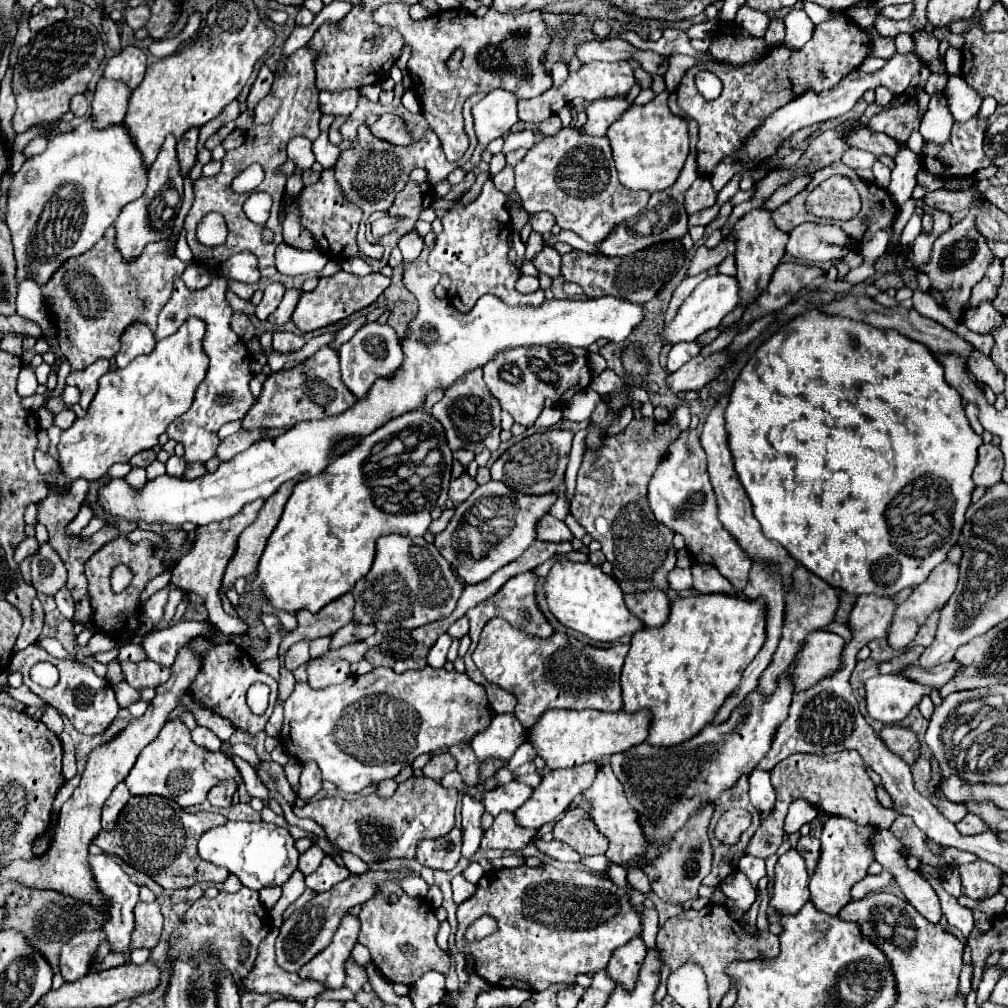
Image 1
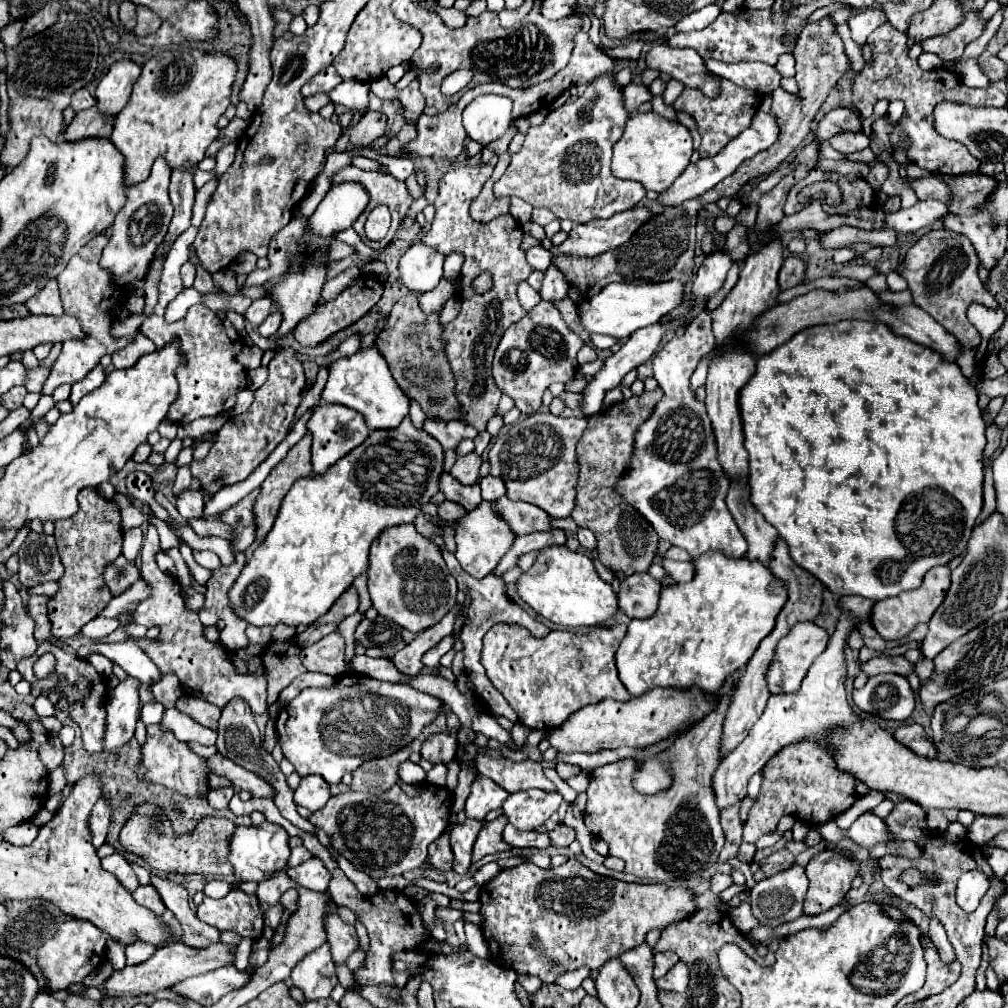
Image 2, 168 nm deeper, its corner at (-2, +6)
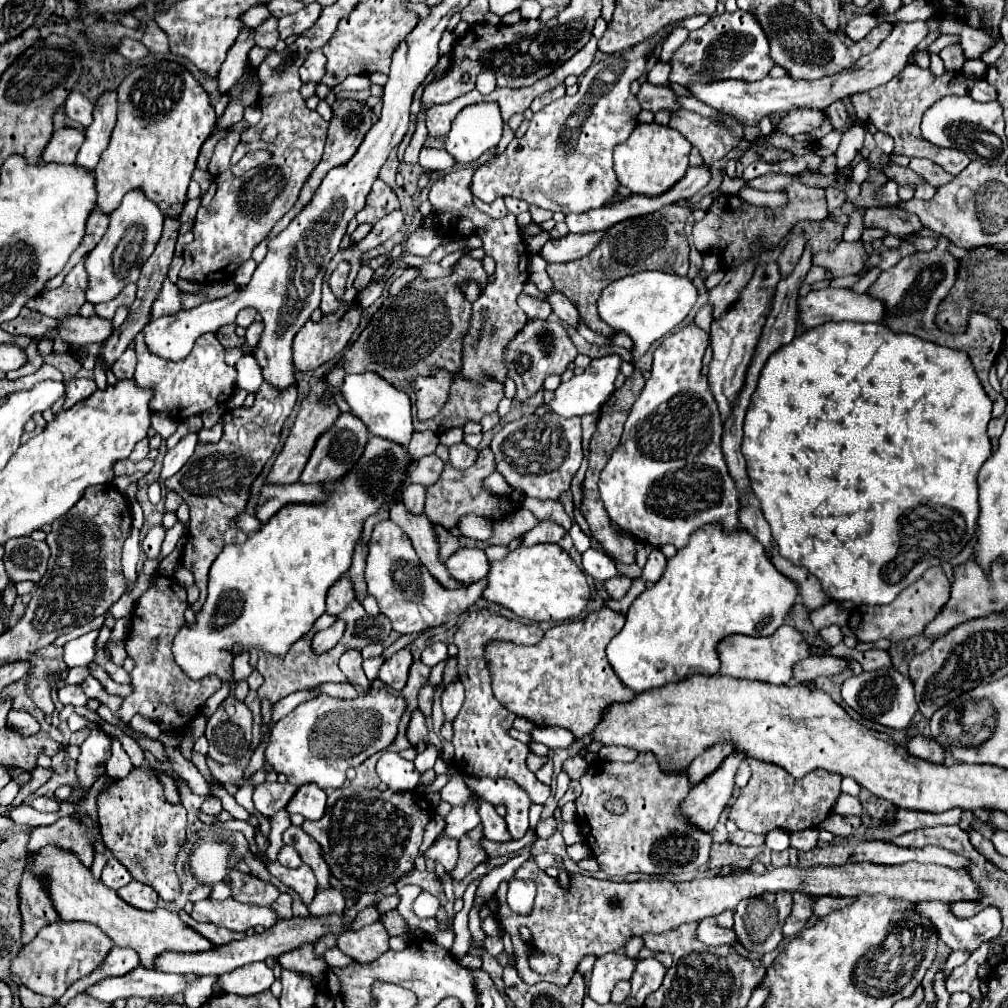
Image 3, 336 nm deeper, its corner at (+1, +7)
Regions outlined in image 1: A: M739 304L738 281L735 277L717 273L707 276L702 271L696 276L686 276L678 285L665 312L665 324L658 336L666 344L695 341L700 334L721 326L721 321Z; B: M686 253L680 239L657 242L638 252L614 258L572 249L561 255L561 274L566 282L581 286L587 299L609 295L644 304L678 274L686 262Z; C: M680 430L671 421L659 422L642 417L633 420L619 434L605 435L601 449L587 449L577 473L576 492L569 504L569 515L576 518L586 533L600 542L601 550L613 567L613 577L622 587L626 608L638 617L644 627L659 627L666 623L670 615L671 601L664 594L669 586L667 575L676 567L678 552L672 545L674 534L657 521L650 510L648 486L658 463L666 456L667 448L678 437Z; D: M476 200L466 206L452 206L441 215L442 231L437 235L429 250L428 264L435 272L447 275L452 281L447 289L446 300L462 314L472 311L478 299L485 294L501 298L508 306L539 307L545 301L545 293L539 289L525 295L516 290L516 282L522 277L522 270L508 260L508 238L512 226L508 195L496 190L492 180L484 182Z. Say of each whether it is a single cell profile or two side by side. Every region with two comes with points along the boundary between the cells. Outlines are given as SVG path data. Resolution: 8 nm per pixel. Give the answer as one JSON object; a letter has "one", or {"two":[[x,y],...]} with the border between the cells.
{"A":{"two":[[708,276],[681,302],[676,313],[664,325]]},"B":"one","C":{"two":[[663,591],[657,588],[650,588],[624,593]]},"D":"one"}

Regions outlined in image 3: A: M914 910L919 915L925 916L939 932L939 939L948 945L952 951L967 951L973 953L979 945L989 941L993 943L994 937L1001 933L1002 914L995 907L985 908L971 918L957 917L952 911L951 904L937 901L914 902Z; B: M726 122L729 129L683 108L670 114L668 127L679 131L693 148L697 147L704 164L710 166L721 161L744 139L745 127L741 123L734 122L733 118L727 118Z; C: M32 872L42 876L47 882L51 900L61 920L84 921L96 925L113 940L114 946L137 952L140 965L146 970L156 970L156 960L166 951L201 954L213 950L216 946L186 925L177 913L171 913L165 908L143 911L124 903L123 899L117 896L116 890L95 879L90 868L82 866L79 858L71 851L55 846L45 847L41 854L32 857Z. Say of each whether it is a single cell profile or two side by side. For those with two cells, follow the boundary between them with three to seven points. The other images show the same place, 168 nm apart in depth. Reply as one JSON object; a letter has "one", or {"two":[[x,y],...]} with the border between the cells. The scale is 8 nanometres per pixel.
{"A":"one","B":"one","C":"one"}

